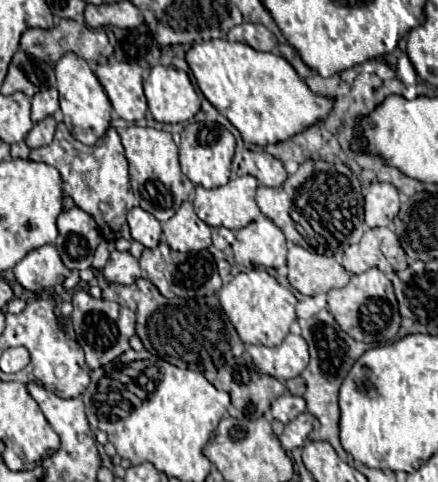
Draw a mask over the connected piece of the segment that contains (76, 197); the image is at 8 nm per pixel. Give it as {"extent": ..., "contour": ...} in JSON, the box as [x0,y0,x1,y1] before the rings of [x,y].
{"extent":[29,123,135,241],"contour":[[[59,123],[55,139],[47,147],[39,147],[31,151],[29,159],[43,161],[61,173],[65,195],[69,195],[77,207],[87,211],[97,221],[107,241],[115,241],[119,237],[131,239],[125,215],[129,209],[135,207],[135,197],[129,185],[127,159],[123,155],[123,145],[113,127],[109,127],[103,139],[99,139],[93,147],[87,147],[79,143],[63,123]]]}

